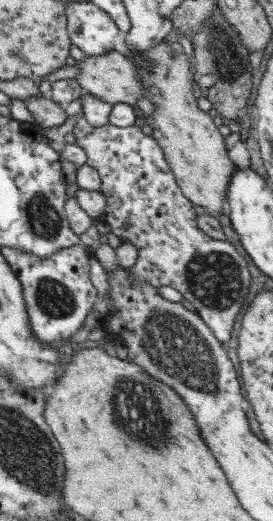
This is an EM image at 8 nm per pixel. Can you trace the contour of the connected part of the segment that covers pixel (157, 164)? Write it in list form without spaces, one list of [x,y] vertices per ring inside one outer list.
[[[83,115],[79,116],[73,134],[78,146],[86,151],[87,165],[100,174],[101,191],[108,199],[104,220],[112,227],[114,235],[122,242],[134,244],[140,252],[136,264],[129,268],[132,278],[136,282],[148,282],[156,287],[173,286],[179,290],[194,306],[195,312],[202,317],[205,324],[213,330],[218,342],[226,342],[230,338],[234,316],[238,314],[250,286],[249,270],[244,266],[244,258],[236,252],[232,244],[226,240],[214,240],[202,232],[194,203],[186,198],[180,188],[156,137],[144,134],[142,127],[135,125],[126,128],[113,124],[95,127]]]

